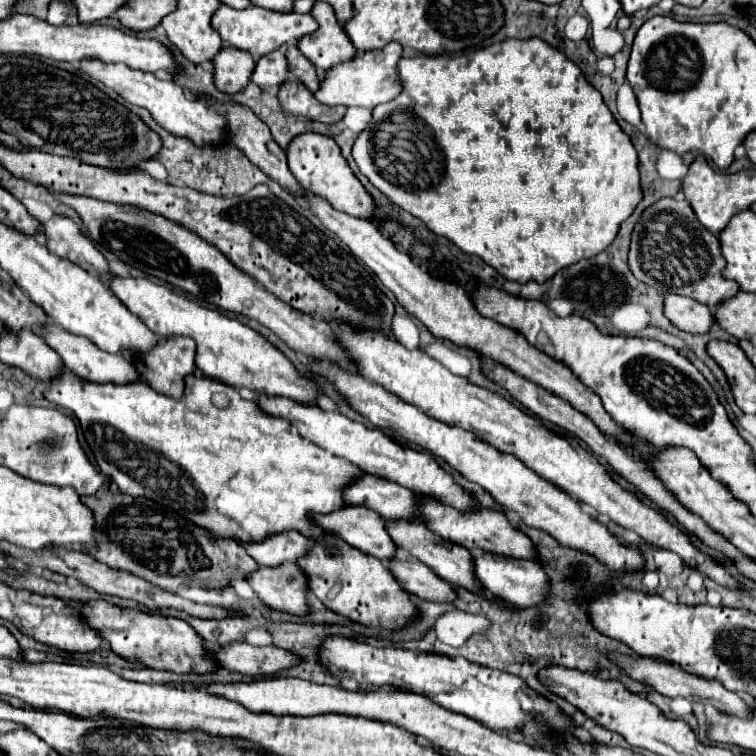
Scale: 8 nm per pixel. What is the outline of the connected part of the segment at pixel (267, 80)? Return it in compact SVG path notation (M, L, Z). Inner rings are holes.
M275 50L273 54L267 54L265 58L257 60L253 82L257 86L281 86L287 80L287 58L281 50Z

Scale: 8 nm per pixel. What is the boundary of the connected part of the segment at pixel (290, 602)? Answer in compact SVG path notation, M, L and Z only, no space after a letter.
M283 562L277 568L257 568L247 574L247 580L267 606L295 616L307 614L305 576L293 562Z

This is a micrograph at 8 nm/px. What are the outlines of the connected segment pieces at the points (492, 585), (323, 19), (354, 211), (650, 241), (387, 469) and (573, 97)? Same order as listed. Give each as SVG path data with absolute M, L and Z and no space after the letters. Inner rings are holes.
M483 552L481 556L473 556L473 572L475 572L479 584L485 590L489 590L493 596L497 596L501 600L513 602L519 608L535 606L549 592L547 576L545 576L543 568L537 562L533 562L533 560L513 558L513 556L493 554L493 552Z
M317 2L311 14L313 14L313 18L317 18L319 30L317 30L317 34L309 34L307 38L303 38L297 44L299 50L319 70L329 70L337 64L353 60L357 50L351 44L349 36L345 34L345 28L337 22L333 6L325 4L325 2Z
M305 132L295 136L287 146L287 162L289 162L289 170L301 182L301 186L305 186L305 190L309 190L315 196L325 198L335 210L345 212L349 216L359 216L365 220L373 218L377 206L371 194L351 172L347 160L341 156L341 150L333 138L317 132Z
M663 198L661 202L655 202L645 210L631 234L629 268L637 280L667 294L689 296L711 310L739 292L737 282L723 278L721 272L725 264L719 238L701 226L691 204L685 200Z
M259 394L257 406L261 410L265 410L269 416L285 418L287 422L291 422L297 428L297 432L305 440L309 440L309 442L313 442L313 444L337 454L337 456L343 456L345 460L349 460L357 468L365 470L367 474L389 478L391 482L397 482L397 484L401 484L413 492L433 494L435 498L441 498L443 502L449 502L449 506L459 508L459 510L477 508L475 496L471 496L469 492L459 488L453 482L453 478L435 462L435 458L431 454L417 452L417 450L411 450L407 446L401 446L401 444L393 442L389 436L385 436L379 428L367 428L365 424L353 422L339 412L325 412L319 406L301 404L301 402L295 402L291 398L283 398L283 396Z
M509 38L505 42L457 56L417 56L401 58L399 78L403 92L397 100L381 104L373 112L373 124L353 144L353 158L363 176L367 176L375 188L379 188L391 202L423 220L429 230L445 236L467 254L481 256L493 266L503 278L525 284L535 280L543 284L553 278L559 270L603 252L617 236L619 226L633 214L637 204L643 200L641 178L639 178L639 156L629 136L619 128L615 116L605 106L599 90L595 90L581 74L581 70L567 60L561 52L539 38L519 40Z

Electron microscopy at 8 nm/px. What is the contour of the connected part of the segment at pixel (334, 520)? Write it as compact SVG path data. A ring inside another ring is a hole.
M341 506L341 510L329 514L313 514L313 522L337 534L353 548L379 560L389 560L395 554L395 544L385 530L385 520L367 506Z

